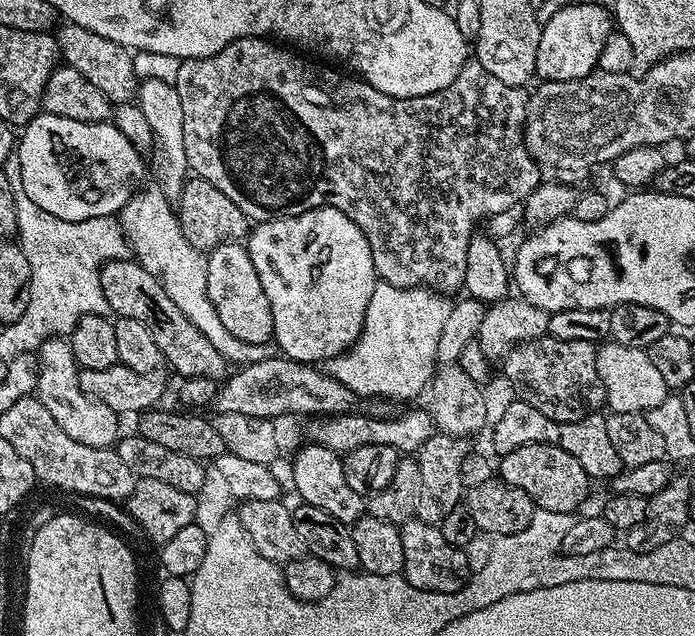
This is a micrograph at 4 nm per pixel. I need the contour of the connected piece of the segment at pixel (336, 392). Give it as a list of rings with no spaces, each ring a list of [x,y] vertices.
[[[269,354],[264,360],[237,367],[217,387],[214,408],[216,412],[250,414],[254,418],[323,418],[349,411],[348,400],[350,401],[348,387],[329,376],[327,371],[321,370],[317,365],[299,364],[297,360],[289,360],[283,354]]]

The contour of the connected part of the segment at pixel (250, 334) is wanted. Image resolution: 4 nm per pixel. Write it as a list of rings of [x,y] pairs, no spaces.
[[[243,243],[217,244],[207,253],[208,269],[206,270],[206,290],[222,326],[242,338],[247,344],[268,344],[272,340],[274,318],[270,314],[270,302],[266,302],[266,290],[258,282],[258,270],[250,262],[250,254]]]

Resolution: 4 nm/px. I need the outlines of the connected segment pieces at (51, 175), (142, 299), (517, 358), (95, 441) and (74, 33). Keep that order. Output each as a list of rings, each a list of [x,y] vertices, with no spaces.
[[[41,111],[39,116],[35,116],[28,124],[23,125],[21,134],[18,136],[18,147],[15,152],[20,159],[22,178],[20,179],[20,188],[26,190],[30,202],[34,202],[34,206],[38,206],[42,210],[46,210],[46,214],[54,214],[54,218],[62,218],[66,222],[86,222],[86,218],[102,218],[103,216],[116,216],[126,206],[126,202],[132,193],[141,187],[140,179],[144,176],[144,160],[141,149],[136,148],[130,142],[130,138],[126,138],[126,134],[122,134],[122,130],[116,128],[115,123],[108,124],[91,124],[88,120],[75,120],[75,115],[69,114],[59,116],[58,114],[50,114]]]
[[[125,258],[111,260],[100,267],[100,285],[109,309],[117,317],[134,318],[134,322],[142,322],[146,330],[150,330],[158,350],[162,350],[165,365],[177,372],[177,377],[197,376],[210,378],[217,382],[223,381],[229,375],[230,365],[227,360],[210,346],[210,341],[178,306],[174,306],[170,296],[160,284],[157,277],[152,276],[135,259]]]
[[[550,335],[527,340],[509,348],[503,357],[504,376],[512,383],[517,397],[525,400],[534,410],[546,414],[556,424],[578,422],[599,413],[605,407],[604,387],[598,378],[596,344],[566,342]]]
[[[53,338],[38,349],[38,371],[36,373],[35,395],[50,410],[54,422],[74,438],[74,442],[82,442],[82,446],[95,448],[111,448],[122,435],[121,417],[110,406],[87,396],[80,385],[81,369],[72,357],[72,345],[67,339]]]
[[[67,22],[61,23],[54,35],[56,44],[60,47],[60,60],[67,67],[78,70],[78,74],[86,78],[90,86],[97,88],[105,101],[112,100],[113,105],[118,105],[129,103],[133,99],[138,77],[132,69],[133,53],[129,49],[123,48],[118,42],[110,42],[110,38],[102,38],[102,34],[86,30],[86,26]]]

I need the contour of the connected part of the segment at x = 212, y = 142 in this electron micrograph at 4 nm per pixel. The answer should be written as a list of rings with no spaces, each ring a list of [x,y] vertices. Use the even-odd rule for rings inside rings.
[[[247,36],[246,38],[238,38],[234,42],[230,42],[230,46],[218,50],[218,54],[214,54],[213,56],[207,56],[201,60],[180,61],[178,78],[174,87],[178,98],[182,98],[182,142],[186,142],[188,167],[199,179],[218,186],[218,190],[222,190],[222,194],[226,194],[226,198],[230,198],[230,202],[234,202],[234,206],[238,206],[238,210],[242,210],[242,214],[246,214],[249,221],[252,222],[277,220],[283,216],[297,216],[315,208],[342,210],[342,214],[346,214],[346,218],[350,218],[350,222],[354,222],[354,226],[358,226],[358,230],[362,230],[362,234],[366,234],[366,242],[370,242],[370,254],[374,258],[377,277],[383,283],[393,284],[399,288],[425,287],[431,288],[433,292],[441,294],[453,294],[452,292],[456,291],[459,293],[463,289],[464,279],[466,278],[466,250],[470,246],[470,238],[477,231],[476,223],[480,219],[483,221],[485,218],[491,217],[494,212],[505,212],[511,208],[523,205],[530,193],[535,188],[539,188],[542,183],[542,177],[540,177],[542,169],[536,163],[535,158],[528,152],[528,147],[524,144],[524,123],[526,122],[526,106],[528,105],[529,93],[523,87],[506,86],[506,82],[494,78],[494,74],[490,74],[490,70],[486,70],[486,66],[482,66],[479,60],[475,58],[469,59],[468,63],[462,66],[462,70],[458,70],[458,78],[454,78],[454,82],[450,82],[450,86],[446,86],[446,90],[438,90],[434,94],[422,94],[418,98],[394,98],[390,94],[382,94],[382,90],[374,90],[374,86],[370,86],[365,80],[361,80],[355,75],[345,74],[335,67],[325,66],[320,62],[313,62],[311,59],[305,58],[295,51],[285,50],[279,43],[273,42],[271,39],[263,36]]]

